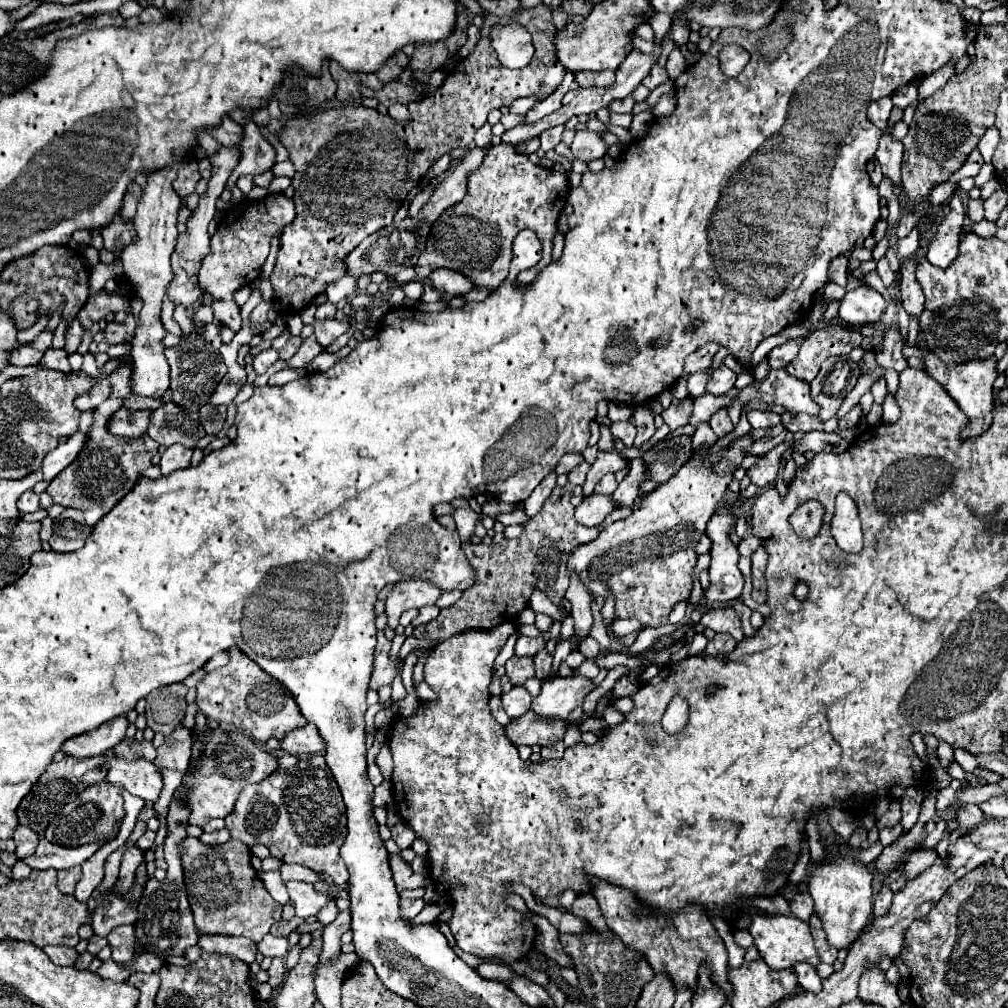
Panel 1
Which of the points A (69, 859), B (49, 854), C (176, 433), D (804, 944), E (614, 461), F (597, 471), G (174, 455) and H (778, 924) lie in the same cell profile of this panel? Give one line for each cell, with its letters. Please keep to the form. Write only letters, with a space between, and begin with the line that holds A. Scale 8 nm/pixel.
A B
C
D H
E F
G

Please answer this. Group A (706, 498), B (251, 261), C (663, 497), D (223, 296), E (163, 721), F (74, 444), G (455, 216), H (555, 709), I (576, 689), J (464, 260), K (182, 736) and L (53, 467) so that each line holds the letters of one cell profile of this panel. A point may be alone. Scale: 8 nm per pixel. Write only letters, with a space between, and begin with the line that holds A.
A C
B D
E
F L
G J
H I
K

